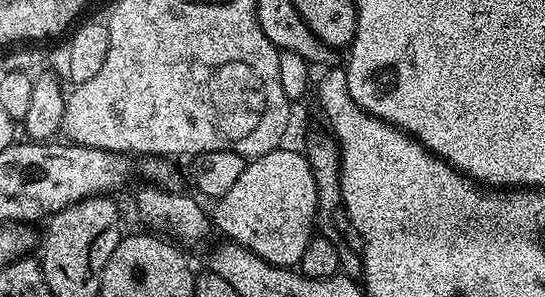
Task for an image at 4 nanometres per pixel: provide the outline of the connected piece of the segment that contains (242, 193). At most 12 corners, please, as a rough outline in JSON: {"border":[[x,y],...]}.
{"border":[[250,159],[211,208],[226,241],[280,268],[315,235],[308,160]]}

